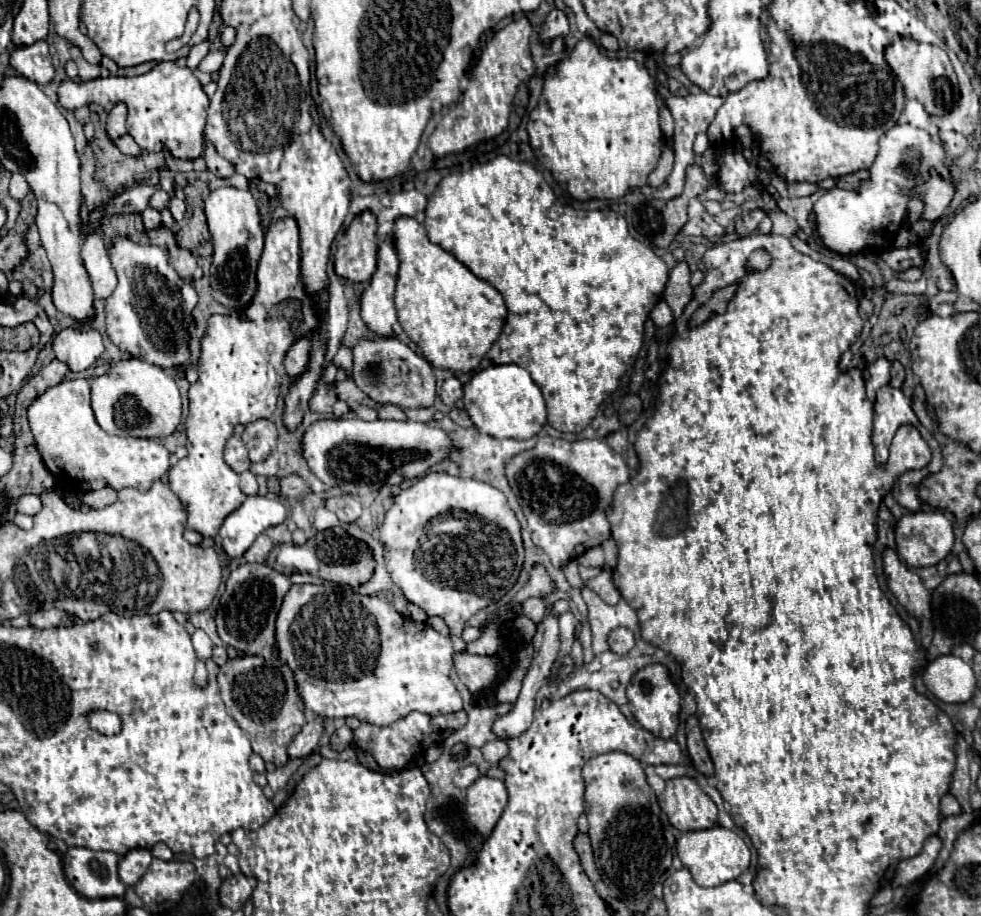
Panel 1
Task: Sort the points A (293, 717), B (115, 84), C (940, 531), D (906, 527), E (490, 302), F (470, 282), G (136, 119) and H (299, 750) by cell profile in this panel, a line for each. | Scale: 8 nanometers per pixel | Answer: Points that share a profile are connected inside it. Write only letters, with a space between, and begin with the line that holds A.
A
B G
C D
E F
H

